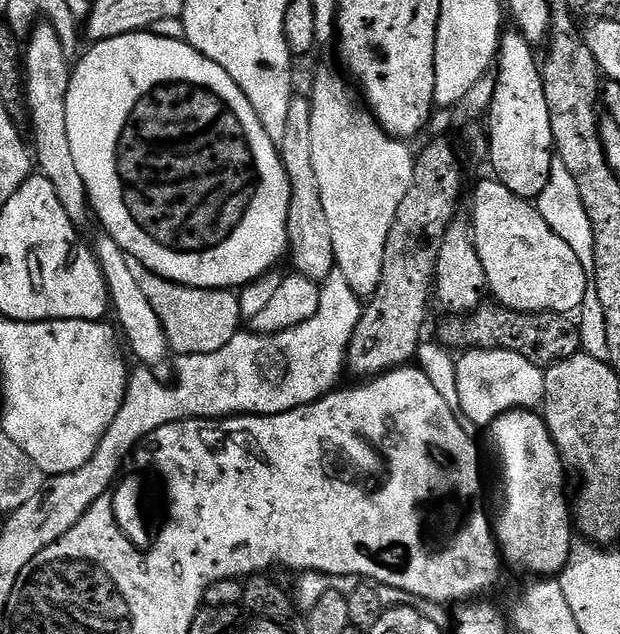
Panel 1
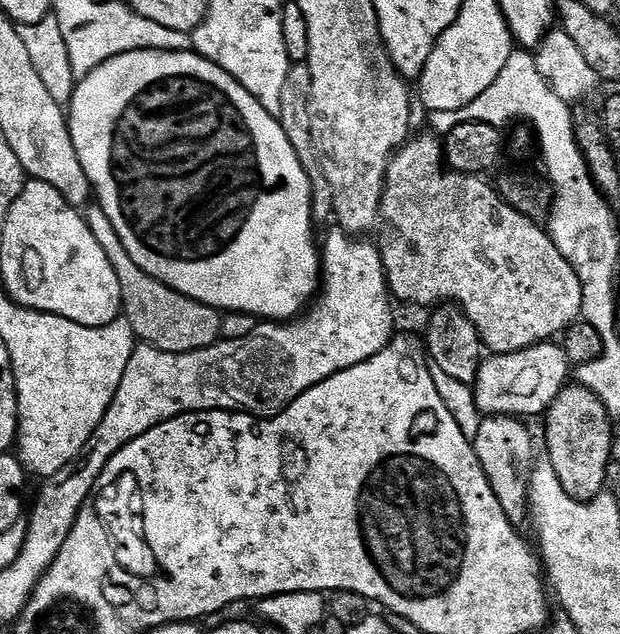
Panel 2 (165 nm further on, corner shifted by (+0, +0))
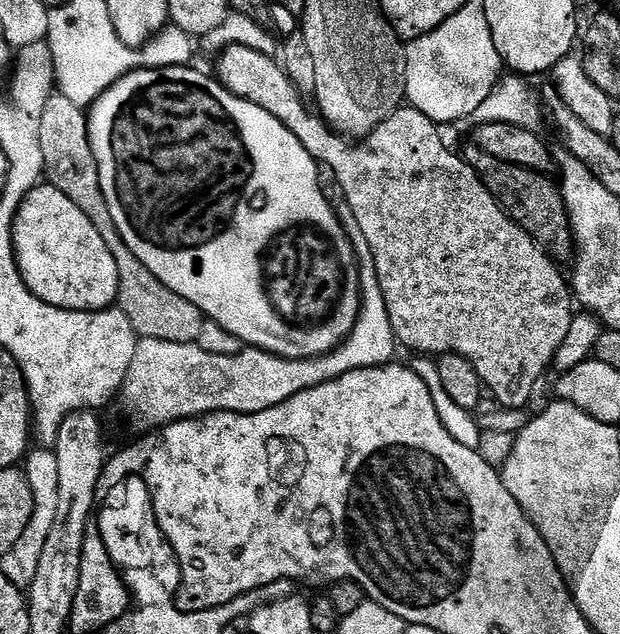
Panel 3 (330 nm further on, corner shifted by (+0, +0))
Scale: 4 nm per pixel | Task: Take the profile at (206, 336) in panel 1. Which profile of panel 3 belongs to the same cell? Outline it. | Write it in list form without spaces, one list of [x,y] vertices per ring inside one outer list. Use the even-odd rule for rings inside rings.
[[[53,94],[46,102],[40,123],[40,141],[42,142],[42,162],[47,183],[53,184],[90,222],[94,222],[94,230],[102,234],[102,242],[114,254],[119,276],[119,294],[117,307],[123,310],[136,333],[142,338],[158,338],[159,341],[182,342],[195,344],[206,321],[202,313],[192,302],[181,295],[174,294],[164,283],[158,281],[154,274],[143,266],[118,234],[118,226],[114,226],[114,218],[110,215],[110,206],[106,206],[106,194],[102,194],[102,182],[98,174],[98,162],[94,158],[94,150],[88,137],[88,118],[85,109],[74,106],[70,98]]]

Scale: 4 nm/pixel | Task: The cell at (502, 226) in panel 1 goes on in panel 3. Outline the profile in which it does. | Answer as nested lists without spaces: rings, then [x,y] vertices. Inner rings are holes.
[[[237,44],[223,49],[219,53],[218,59],[220,61],[216,64],[217,73],[215,72],[215,75],[226,90],[230,90],[238,98],[254,102],[254,106],[258,106],[269,112],[274,118],[278,118],[278,122],[282,122],[282,126],[290,129],[298,138],[298,142],[302,142],[302,146],[311,154],[317,165],[323,166],[325,169],[328,167],[336,175],[336,180],[340,183],[341,190],[344,191],[343,203],[348,204],[350,210],[354,210],[354,218],[358,218],[358,226],[362,226],[362,234],[370,246],[370,254],[374,254],[374,266],[378,270],[382,298],[386,298],[386,310],[390,310],[390,326],[394,326],[397,341],[403,347],[405,344],[406,347],[413,348],[416,354],[427,354],[432,358],[446,356],[450,352],[466,358],[474,366],[474,370],[478,370],[478,378],[490,396],[497,400],[495,403],[499,407],[523,409],[527,405],[527,400],[531,398],[536,383],[543,378],[544,371],[553,367],[558,346],[562,346],[562,342],[566,342],[566,334],[570,334],[570,322],[574,315],[574,309],[572,309],[572,304],[574,308],[574,296],[570,291],[570,284],[565,273],[563,276],[556,269],[559,268],[557,261],[545,254],[536,245],[534,238],[530,238],[530,234],[526,234],[526,230],[522,230],[522,226],[518,226],[504,213],[504,209],[490,194],[490,190],[481,180],[480,175],[464,161],[463,155],[456,153],[455,156],[448,149],[447,142],[440,137],[441,129],[433,120],[426,118],[426,114],[422,114],[416,108],[401,106],[393,116],[386,118],[386,122],[378,125],[369,136],[353,143],[349,137],[333,132],[324,121],[323,116],[317,114],[311,107],[309,107],[310,109],[304,108],[306,100],[295,88],[291,78],[284,72],[284,65],[279,59],[273,58],[269,53],[250,50],[246,46],[238,46]]]

